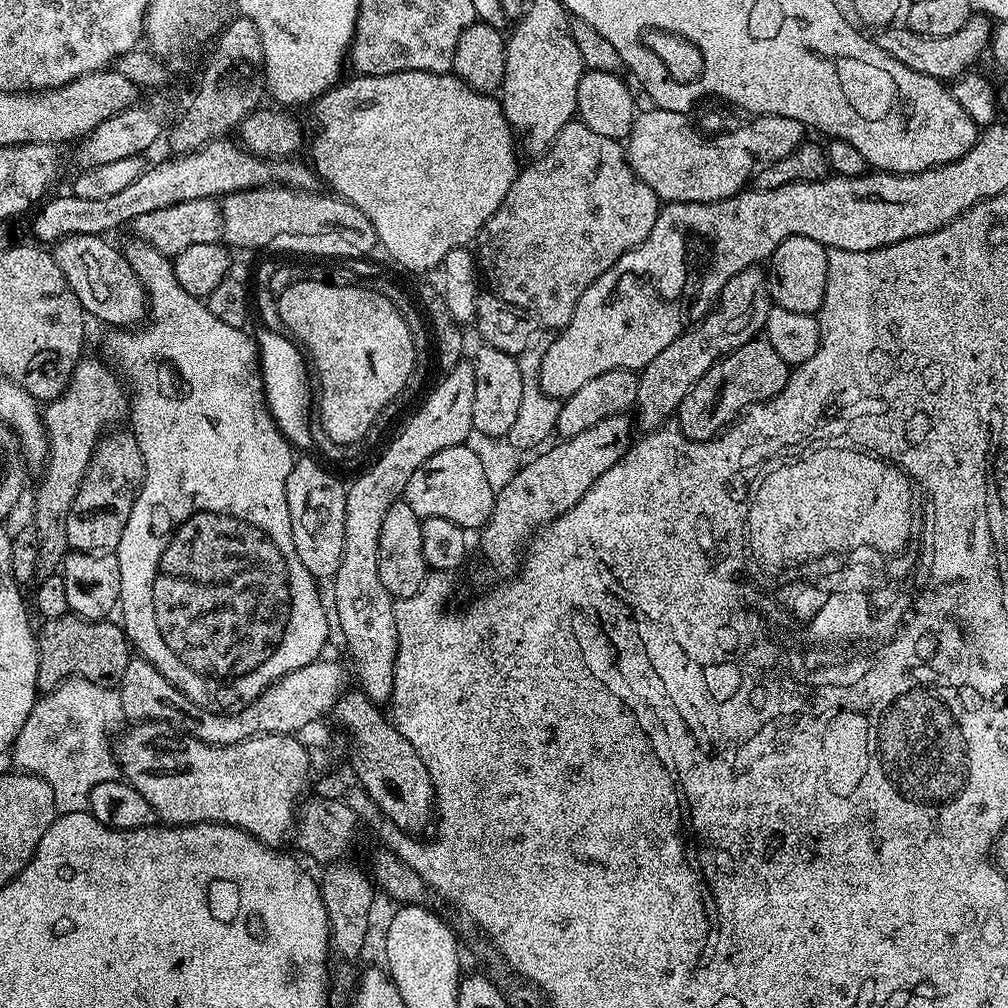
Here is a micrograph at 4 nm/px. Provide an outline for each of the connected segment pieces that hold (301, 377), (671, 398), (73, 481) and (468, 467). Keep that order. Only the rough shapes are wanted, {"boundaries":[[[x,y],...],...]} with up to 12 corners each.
{"boundaries":[[[260,328],[254,342],[271,416],[288,443],[312,444],[303,351]],[[765,269],[734,274],[708,315],[639,373],[634,424],[669,423],[773,307]],[[103,359],[77,360],[43,409],[34,496],[74,496],[130,396]],[[466,443],[438,450],[402,497],[422,518],[488,523],[496,493]]]}

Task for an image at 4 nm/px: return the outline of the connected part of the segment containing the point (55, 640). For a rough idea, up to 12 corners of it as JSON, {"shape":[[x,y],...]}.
{"shape":[[71,614],[38,628],[37,689],[121,680],[123,627]]}

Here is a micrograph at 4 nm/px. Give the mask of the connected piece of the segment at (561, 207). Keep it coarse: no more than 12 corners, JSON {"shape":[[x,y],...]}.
{"shape":[[566,125],[478,237],[551,330],[654,230],[621,141]]}

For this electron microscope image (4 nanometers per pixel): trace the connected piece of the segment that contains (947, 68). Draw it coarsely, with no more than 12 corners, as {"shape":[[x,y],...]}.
{"shape":[[974,14],[949,36],[907,26],[875,33],[902,66],[941,82],[987,53],[993,21]]}

